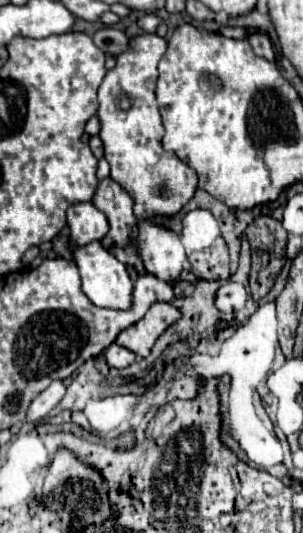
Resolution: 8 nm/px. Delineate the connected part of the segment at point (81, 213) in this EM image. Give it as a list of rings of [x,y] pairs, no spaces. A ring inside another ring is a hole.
[[[79,202],[67,210],[67,226],[71,230],[71,240],[77,246],[85,246],[93,240],[101,240],[107,230],[107,218],[91,202]]]

